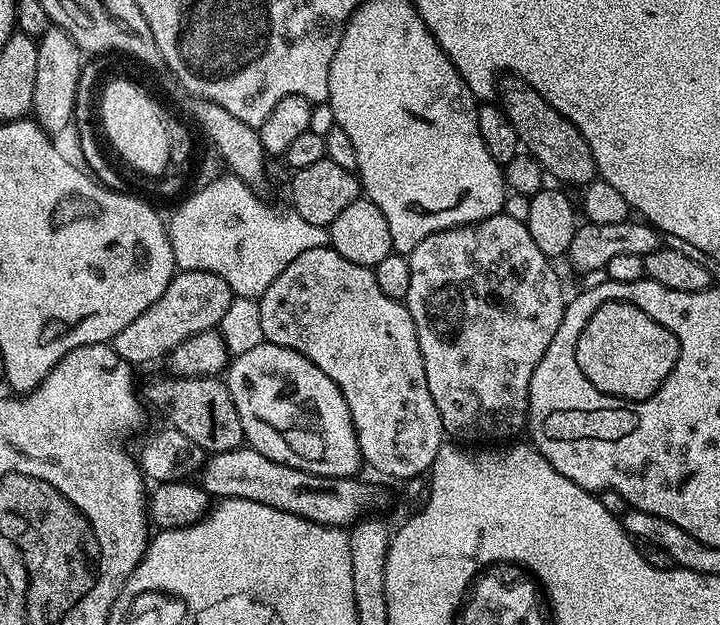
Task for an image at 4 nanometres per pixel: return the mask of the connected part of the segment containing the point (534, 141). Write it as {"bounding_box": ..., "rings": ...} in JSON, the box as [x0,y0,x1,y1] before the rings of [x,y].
{"bounding_box":[498,74,597,186],"rings":[[[508,74],[499,81],[498,96],[499,92],[499,99],[514,126],[516,137],[526,149],[527,155],[536,159],[551,179],[553,176],[554,179],[561,180],[556,181],[561,185],[580,184],[579,186],[587,186],[597,179],[596,163],[586,138],[582,138],[574,122],[570,122],[558,110],[551,108],[546,98],[538,94],[538,90],[534,90],[519,76]]]}

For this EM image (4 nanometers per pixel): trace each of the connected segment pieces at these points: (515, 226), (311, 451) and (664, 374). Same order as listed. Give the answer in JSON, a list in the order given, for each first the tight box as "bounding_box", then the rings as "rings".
[{"bounding_box":[408,210,566,442],"rings":[[[503,210],[477,224],[462,224],[455,228],[444,228],[440,232],[432,232],[408,256],[410,266],[410,290],[408,291],[408,313],[414,318],[414,326],[418,334],[418,350],[422,354],[422,366],[426,370],[426,382],[430,386],[430,394],[434,398],[434,406],[438,406],[438,414],[444,423],[445,433],[449,437],[459,438],[464,442],[488,442],[491,436],[504,436],[512,428],[516,420],[516,411],[527,409],[528,387],[534,374],[534,366],[542,362],[542,354],[546,354],[546,346],[554,339],[558,331],[558,322],[562,322],[562,314],[566,303],[566,295],[560,289],[560,276],[551,268],[550,258],[538,250],[534,238],[530,238],[527,223],[507,215]]]},{"bounding_box":[224,340,362,478],"rings":[[[264,340],[251,350],[233,357],[224,381],[238,410],[247,447],[253,448],[258,454],[319,478],[352,478],[356,476],[360,464],[362,468],[362,455],[350,416],[350,406],[346,406],[342,390],[338,390],[337,384],[301,352]]]},{"bounding_box":[578,303,680,402],"rings":[[[604,303],[594,312],[578,338],[578,366],[596,389],[612,396],[643,402],[664,384],[677,364],[680,343],[670,330],[654,322],[636,304]]]}]

